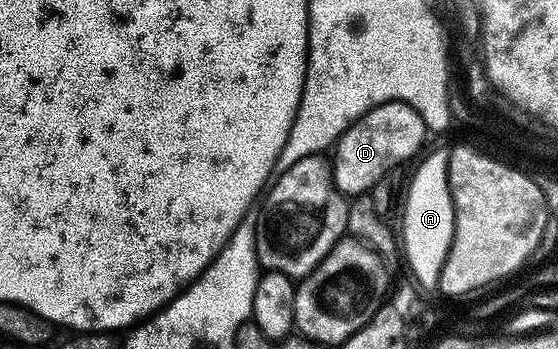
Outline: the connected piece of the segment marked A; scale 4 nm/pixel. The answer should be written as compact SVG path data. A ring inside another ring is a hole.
M447 149L432 150L428 155L426 154L415 163L412 170L410 196L406 196L406 212L402 227L402 233L404 233L404 238L402 234L402 254L404 250L404 258L412 269L411 277L420 286L424 284L432 286L438 278L436 274L442 272L446 264L446 256L450 252L456 219L452 189L448 183L449 151Z

